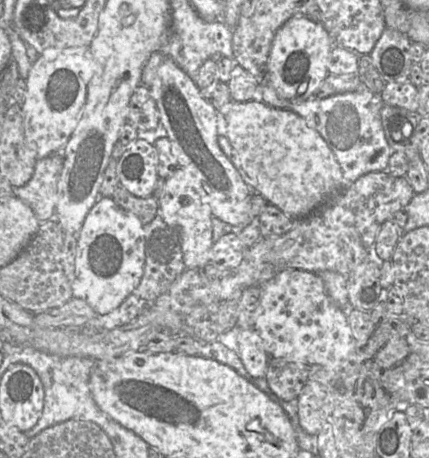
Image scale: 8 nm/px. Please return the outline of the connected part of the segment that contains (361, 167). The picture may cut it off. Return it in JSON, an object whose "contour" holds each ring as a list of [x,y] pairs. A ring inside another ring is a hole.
{"contour":[[[368,88],[336,94],[325,98],[310,98],[290,103],[290,109],[305,119],[326,141],[338,161],[344,182],[352,184],[370,172],[386,171],[390,156],[395,152],[389,145],[381,121],[383,102],[380,94]]]}

